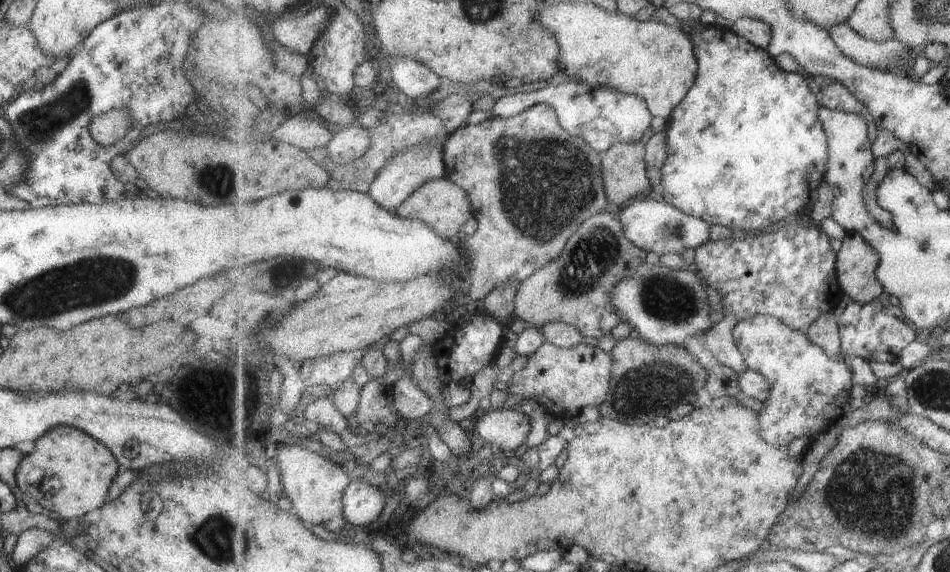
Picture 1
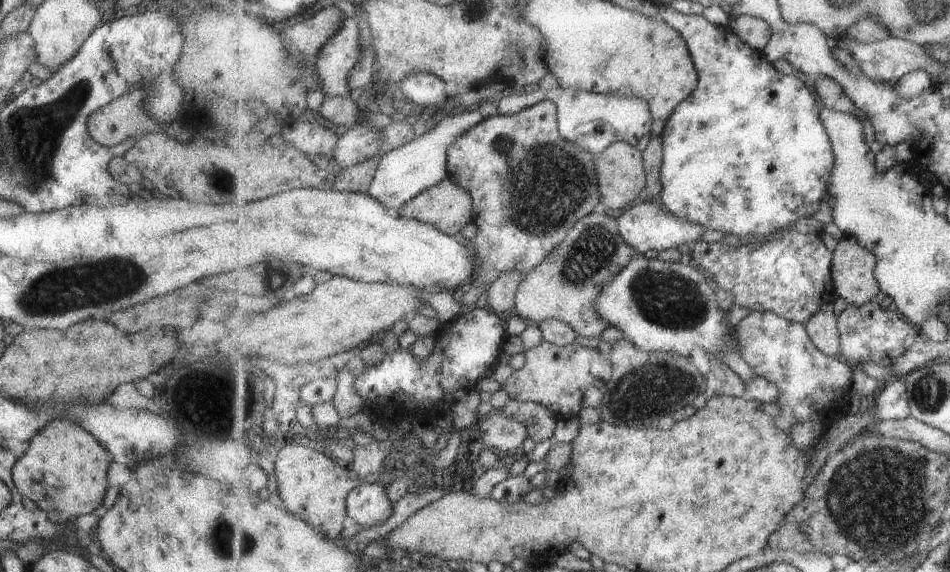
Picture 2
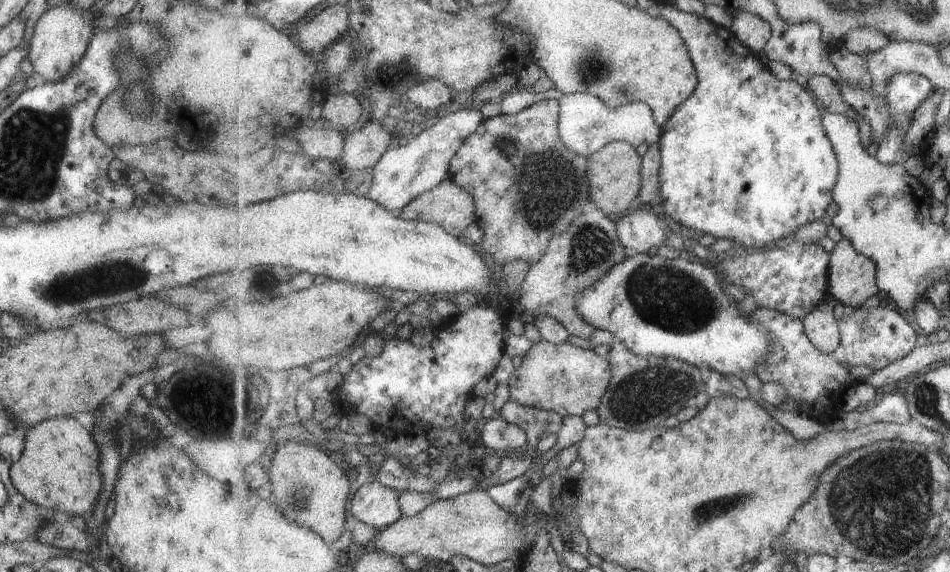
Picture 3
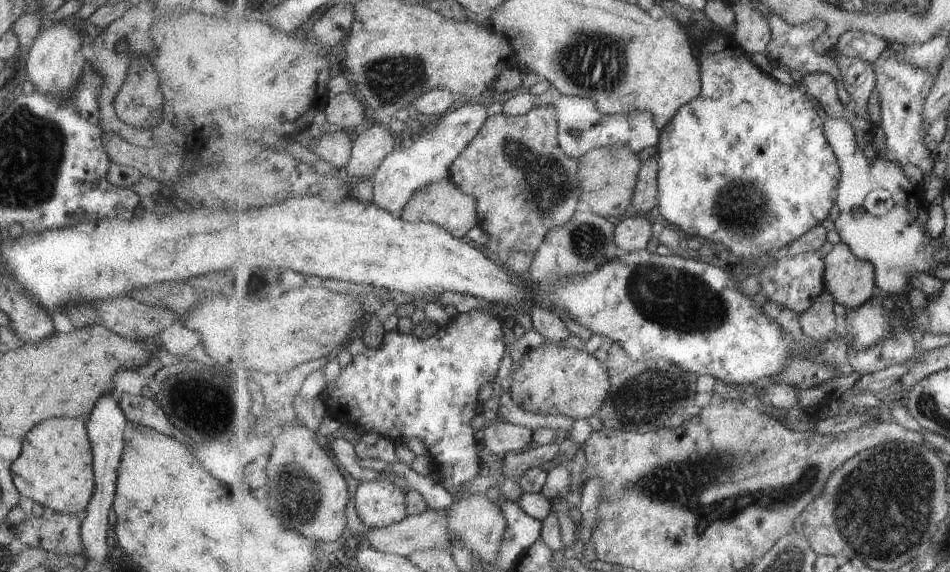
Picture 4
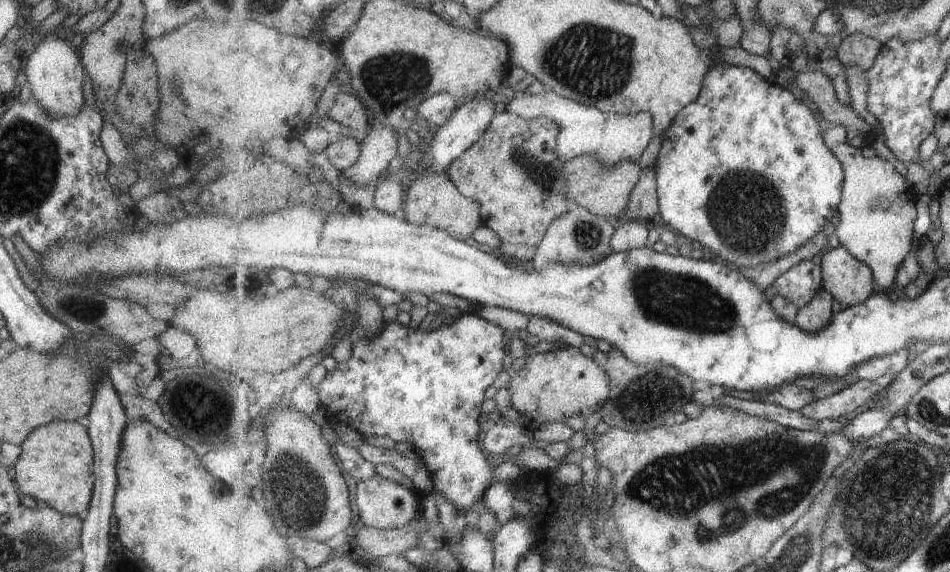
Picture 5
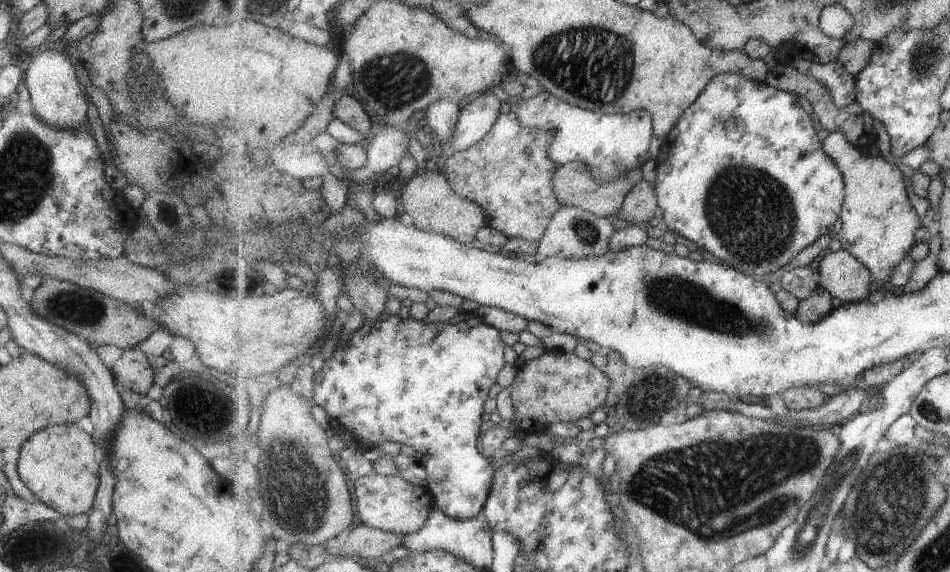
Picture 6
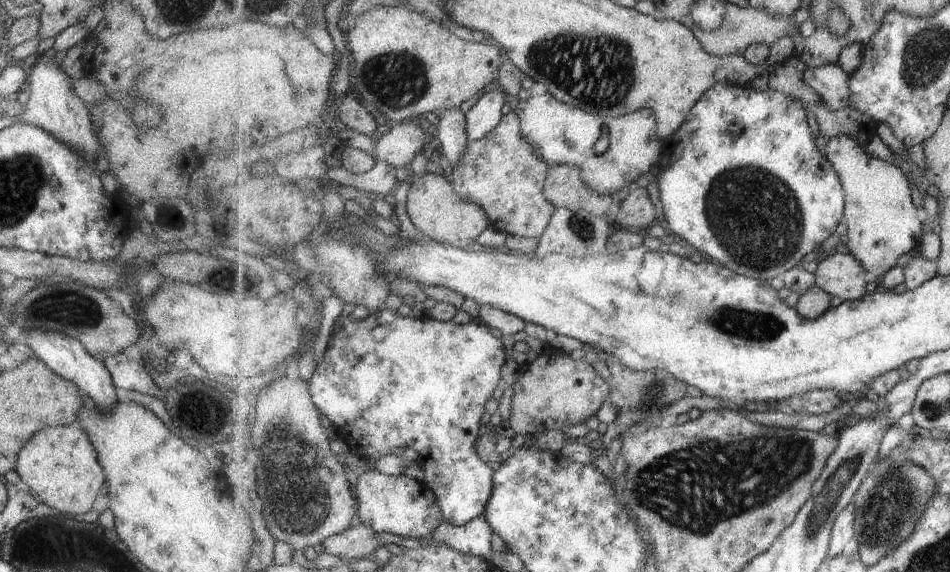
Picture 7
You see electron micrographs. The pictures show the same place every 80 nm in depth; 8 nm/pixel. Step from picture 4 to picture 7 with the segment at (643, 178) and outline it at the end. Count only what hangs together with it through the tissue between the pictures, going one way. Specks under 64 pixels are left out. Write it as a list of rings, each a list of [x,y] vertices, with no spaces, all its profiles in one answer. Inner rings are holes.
[[[635,186],[624,196],[615,221],[623,229],[645,232],[656,222],[655,212],[647,189]]]

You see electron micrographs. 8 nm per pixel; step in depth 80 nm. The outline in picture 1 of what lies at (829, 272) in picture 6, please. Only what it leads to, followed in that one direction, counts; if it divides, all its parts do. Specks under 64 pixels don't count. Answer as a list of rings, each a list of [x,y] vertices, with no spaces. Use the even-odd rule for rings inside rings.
[[[859,233],[845,234],[836,253],[836,273],[841,290],[853,301],[866,305],[885,292],[876,270],[880,254]]]

